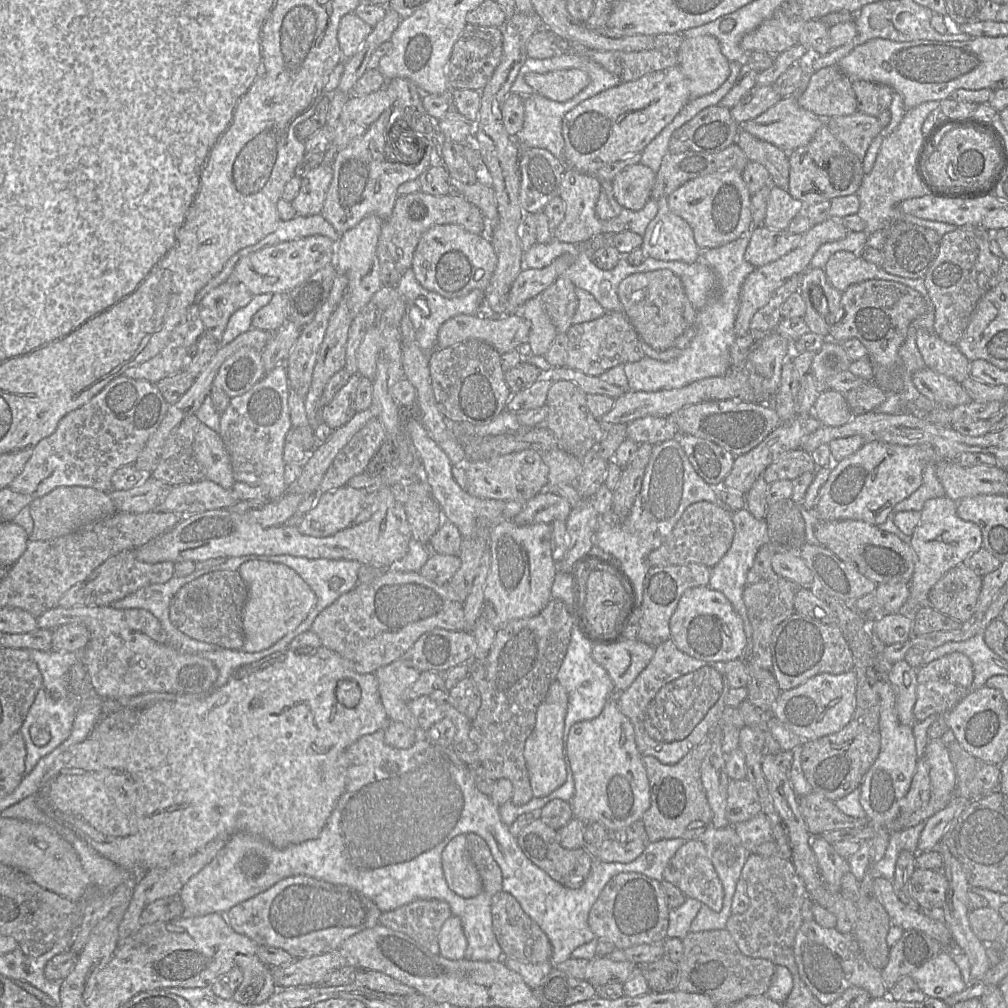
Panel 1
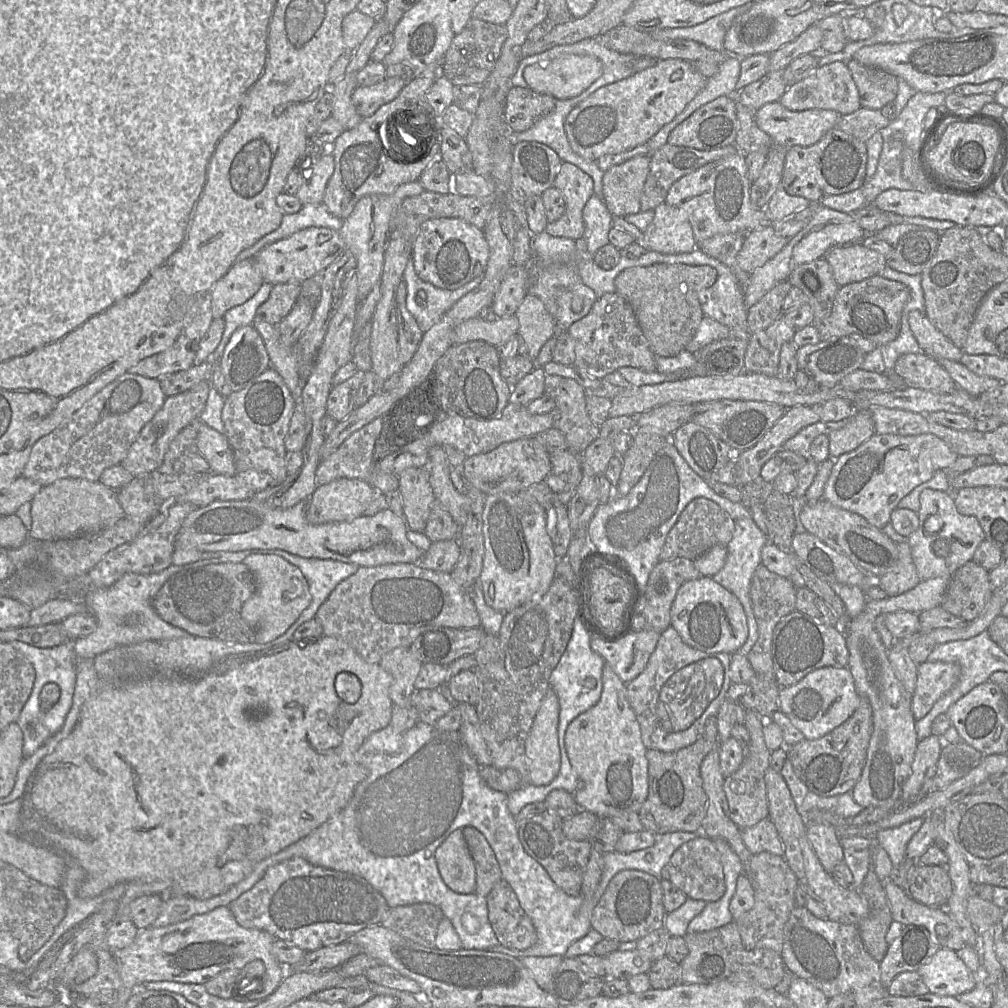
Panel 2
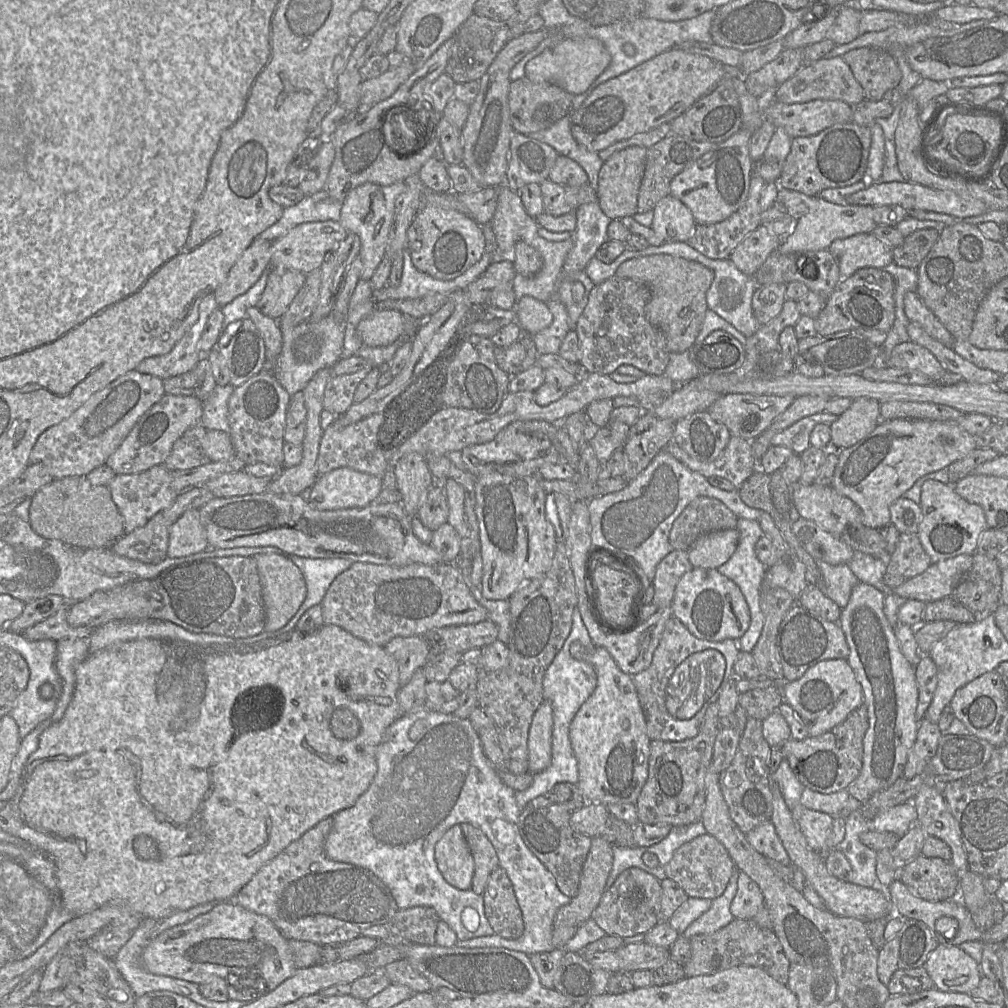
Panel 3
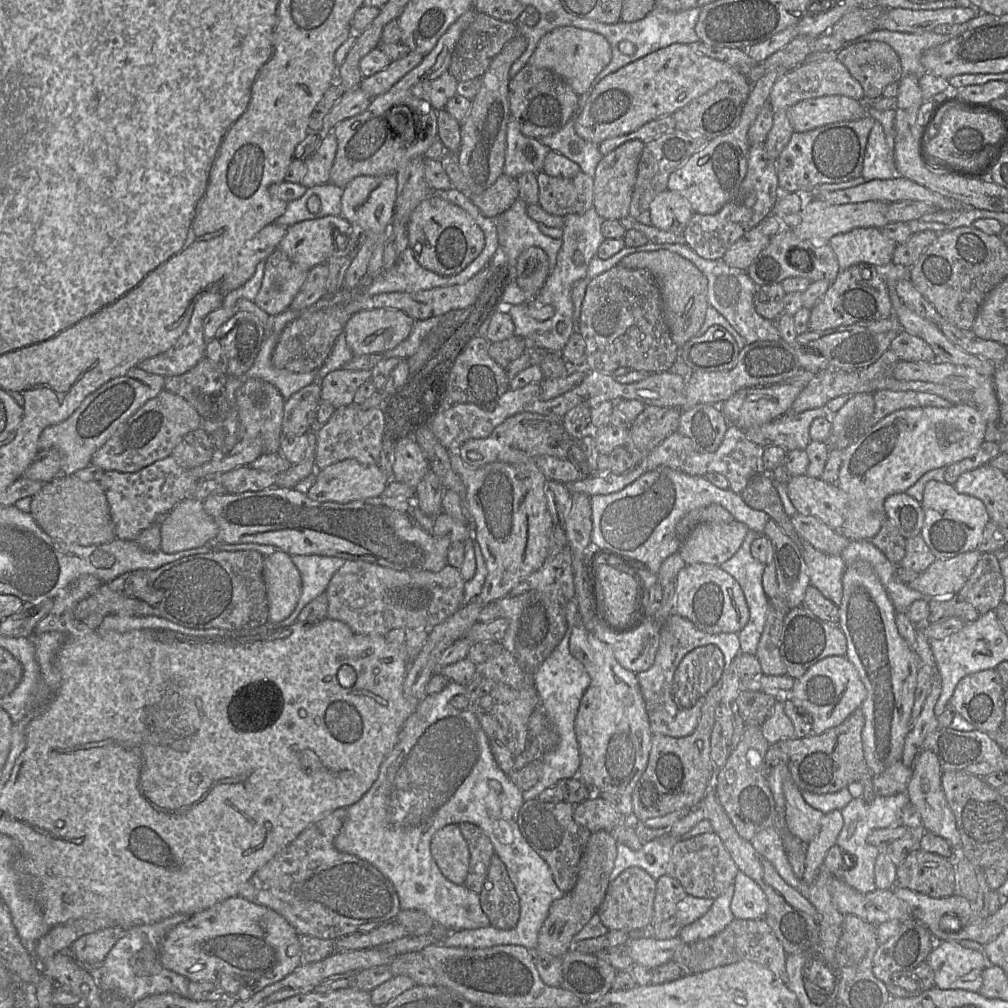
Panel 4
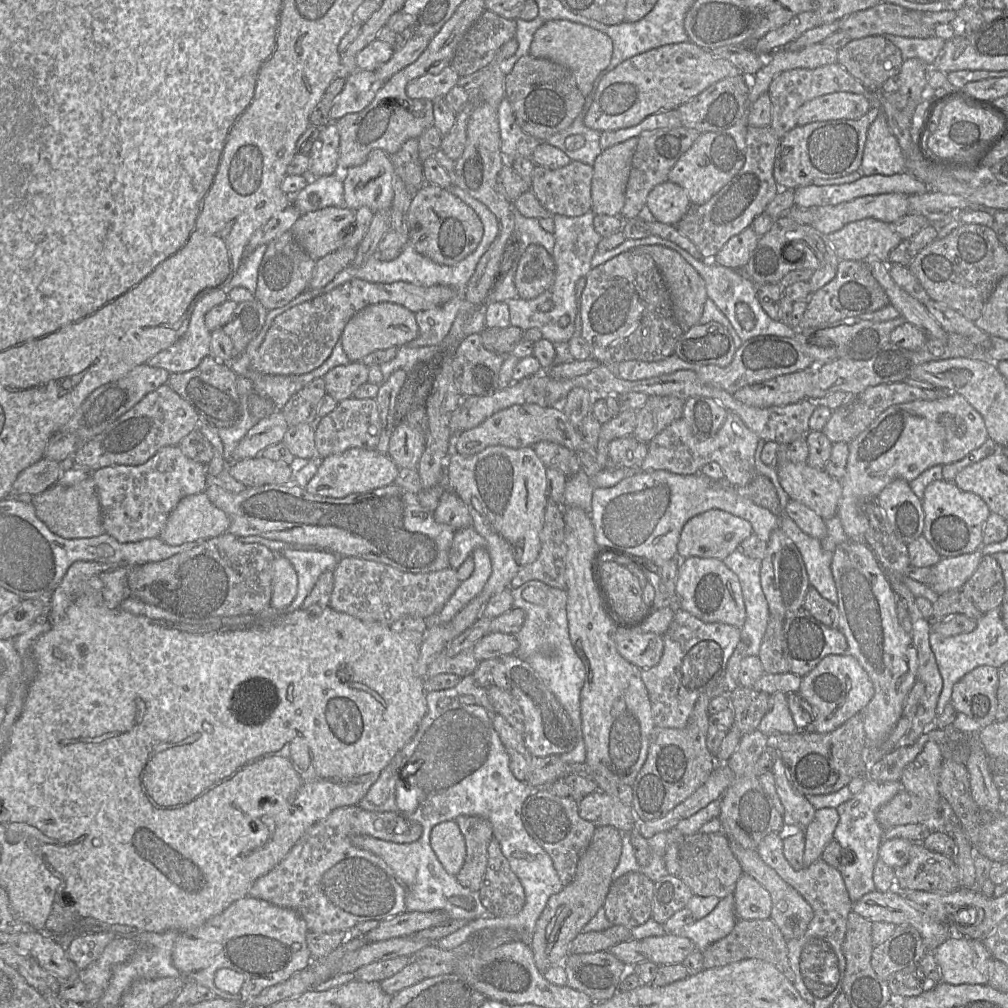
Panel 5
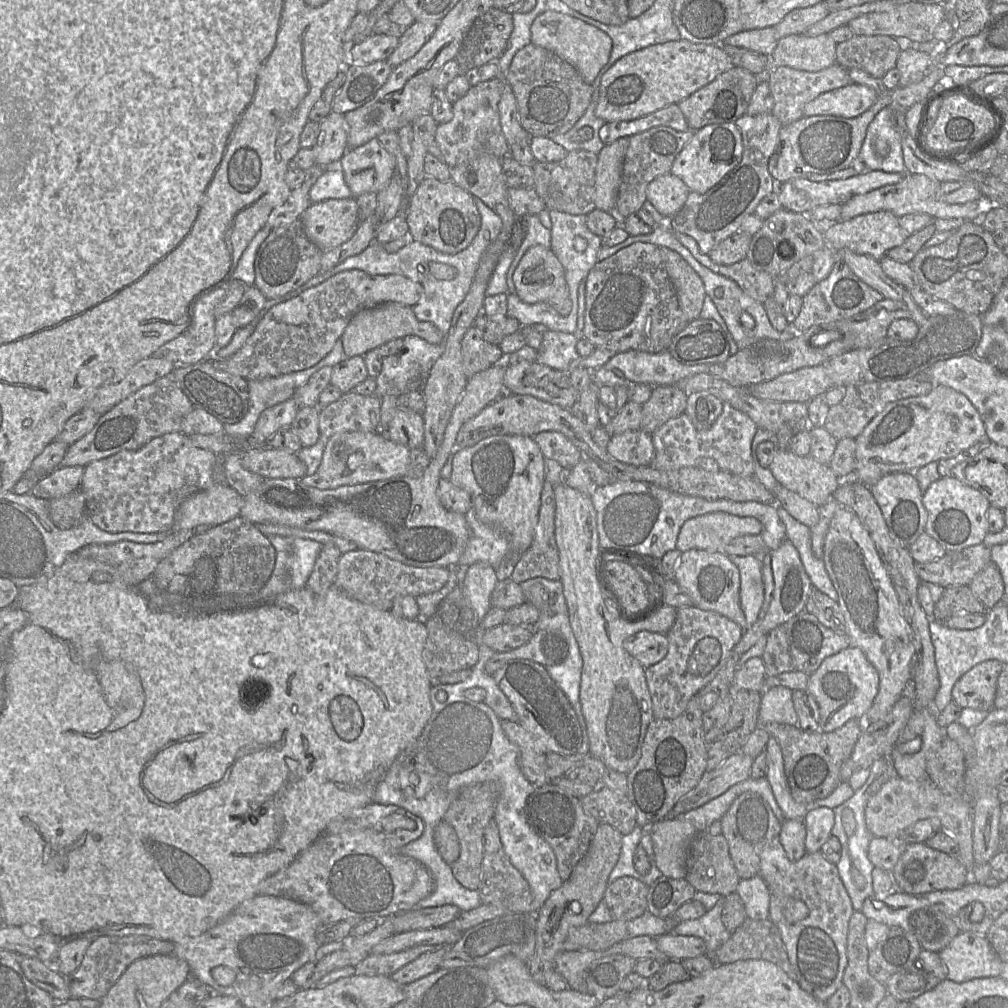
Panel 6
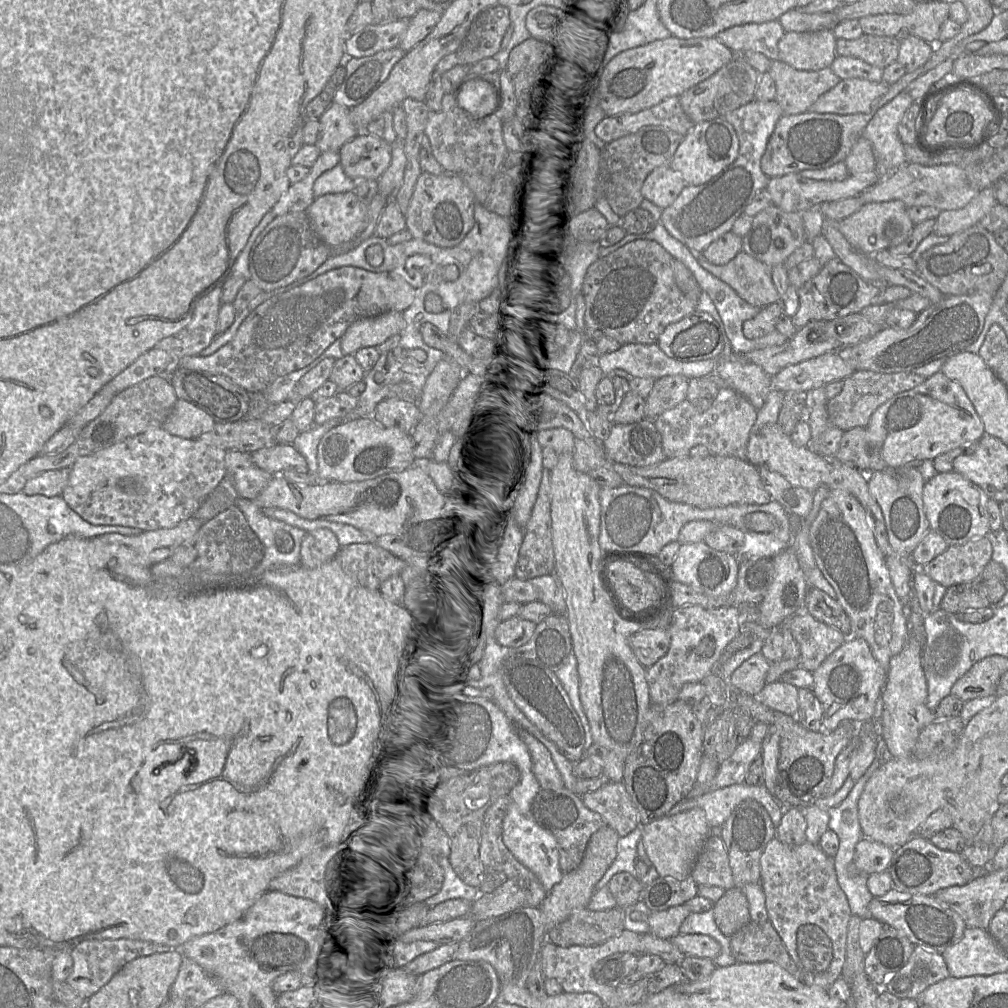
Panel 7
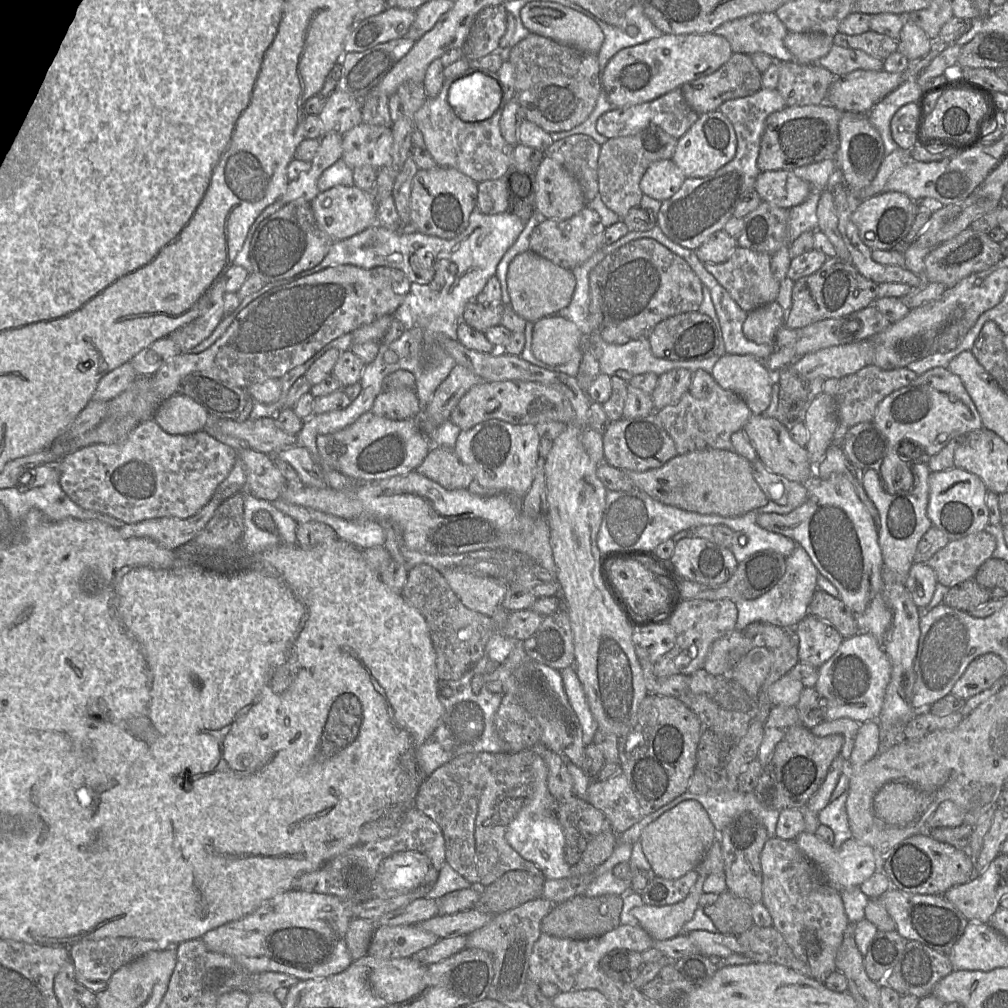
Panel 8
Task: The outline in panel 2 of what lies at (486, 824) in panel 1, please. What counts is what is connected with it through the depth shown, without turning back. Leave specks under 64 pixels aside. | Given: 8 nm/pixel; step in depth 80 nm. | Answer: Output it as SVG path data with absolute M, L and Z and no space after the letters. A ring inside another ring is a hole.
M418 721L405 733L397 733L390 725L368 736L355 753L355 760L366 768L367 776L355 788L347 806L331 816L325 823L306 837L284 850L271 855L253 868L251 873L224 893L208 899L196 899L180 894L167 894L163 908L153 927L164 927L207 913L220 906L228 906L241 894L250 890L268 868L282 861L301 857L313 865L358 875L367 880L386 900L390 908L418 903L438 906L459 935L462 948L501 952L517 958L528 956L564 956L569 946L584 937L591 929L591 916L602 897L604 876L591 897L570 896L550 878L543 866L524 849L516 818L510 813L508 794L487 786L479 773L479 764L470 753L458 731L438 730L431 724ZM466 826L478 829L486 838L499 863L502 878L516 894L520 906L531 919L538 935L537 942L524 950L507 948L501 944L489 922L486 897L478 894L459 894L450 889L442 879L436 862L436 849L456 829Z

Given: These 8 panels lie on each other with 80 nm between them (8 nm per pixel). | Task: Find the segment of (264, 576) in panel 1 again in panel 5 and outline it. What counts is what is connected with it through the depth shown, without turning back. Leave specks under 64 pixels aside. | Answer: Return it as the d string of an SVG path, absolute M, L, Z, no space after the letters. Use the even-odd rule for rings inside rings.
M276 555L273 563L271 608L280 611L289 606L295 598L297 587L297 574L292 564L282 555Z

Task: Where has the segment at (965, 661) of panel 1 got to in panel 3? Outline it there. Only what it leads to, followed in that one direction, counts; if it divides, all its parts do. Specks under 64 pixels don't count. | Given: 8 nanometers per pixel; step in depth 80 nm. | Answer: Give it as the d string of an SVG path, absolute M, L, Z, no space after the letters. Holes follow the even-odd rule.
M921 655L915 666L918 687L916 719L920 722L930 706L937 687L937 667L930 655Z

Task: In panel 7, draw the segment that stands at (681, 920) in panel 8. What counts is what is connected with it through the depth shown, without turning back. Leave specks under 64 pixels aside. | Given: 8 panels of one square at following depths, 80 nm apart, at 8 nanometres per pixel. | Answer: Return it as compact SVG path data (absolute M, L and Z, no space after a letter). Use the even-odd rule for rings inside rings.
M685 904L663 911L652 911L648 916L649 933L661 939L671 939L679 934L681 924L690 914Z

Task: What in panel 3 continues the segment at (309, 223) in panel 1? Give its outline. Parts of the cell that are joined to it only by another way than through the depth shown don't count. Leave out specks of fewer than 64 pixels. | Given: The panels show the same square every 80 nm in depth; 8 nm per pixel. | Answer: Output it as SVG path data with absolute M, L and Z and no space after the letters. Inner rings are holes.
M326 189L304 198L297 204L283 208L281 218L258 237L273 242L295 226L306 222L340 221L342 203L333 199Z

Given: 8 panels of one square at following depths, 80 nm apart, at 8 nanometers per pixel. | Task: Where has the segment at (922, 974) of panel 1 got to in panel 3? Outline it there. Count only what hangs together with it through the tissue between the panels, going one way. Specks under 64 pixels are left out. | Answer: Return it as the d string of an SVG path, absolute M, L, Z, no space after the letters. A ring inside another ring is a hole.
M939 944L923 967L934 987L943 992L969 994L981 980L980 965L959 946Z

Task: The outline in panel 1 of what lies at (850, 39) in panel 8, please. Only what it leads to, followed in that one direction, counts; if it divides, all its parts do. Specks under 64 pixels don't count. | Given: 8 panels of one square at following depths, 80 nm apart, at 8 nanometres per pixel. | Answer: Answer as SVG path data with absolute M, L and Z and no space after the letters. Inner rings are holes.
M864 80L853 81L857 111L878 117L889 108L894 91L885 84Z

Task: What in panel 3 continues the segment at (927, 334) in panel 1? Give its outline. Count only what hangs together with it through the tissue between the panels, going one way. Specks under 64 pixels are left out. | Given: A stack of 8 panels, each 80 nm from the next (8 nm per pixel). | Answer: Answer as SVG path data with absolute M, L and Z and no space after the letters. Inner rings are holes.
M908 291L904 295L904 311L909 322L920 325L927 334L942 344L953 347L953 336L932 311L924 305L917 291Z

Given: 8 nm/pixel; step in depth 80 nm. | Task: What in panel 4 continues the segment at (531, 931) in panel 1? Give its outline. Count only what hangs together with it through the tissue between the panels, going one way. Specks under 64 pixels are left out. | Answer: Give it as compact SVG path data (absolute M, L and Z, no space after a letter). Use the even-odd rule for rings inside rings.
M499 856L491 857L487 876L480 892L480 904L490 925L508 930L516 926L520 916L520 902L507 869Z

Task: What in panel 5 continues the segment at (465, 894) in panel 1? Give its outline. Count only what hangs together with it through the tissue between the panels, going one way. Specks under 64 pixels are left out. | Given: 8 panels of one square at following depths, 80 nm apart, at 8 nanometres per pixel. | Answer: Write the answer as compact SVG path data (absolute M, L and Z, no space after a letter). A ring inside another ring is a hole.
M453 820L435 825L431 831L431 847L444 869L453 876L461 870L465 857L465 839Z

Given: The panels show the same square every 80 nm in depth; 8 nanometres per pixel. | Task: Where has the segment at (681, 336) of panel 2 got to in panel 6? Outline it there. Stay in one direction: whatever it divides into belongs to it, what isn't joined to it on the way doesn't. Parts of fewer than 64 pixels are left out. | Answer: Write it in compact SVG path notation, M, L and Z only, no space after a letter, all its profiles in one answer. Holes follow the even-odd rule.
M660 247L660 253L675 287L681 310L688 322L698 319L706 295L701 278L675 251Z

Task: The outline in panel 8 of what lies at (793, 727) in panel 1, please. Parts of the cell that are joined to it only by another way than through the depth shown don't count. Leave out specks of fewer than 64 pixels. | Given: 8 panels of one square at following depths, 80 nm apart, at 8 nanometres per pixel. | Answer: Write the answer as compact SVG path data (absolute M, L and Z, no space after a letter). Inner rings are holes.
M870 633L845 638L836 653L818 669L815 689L825 702L825 720L850 718L859 724L877 721L891 678L891 662Z

